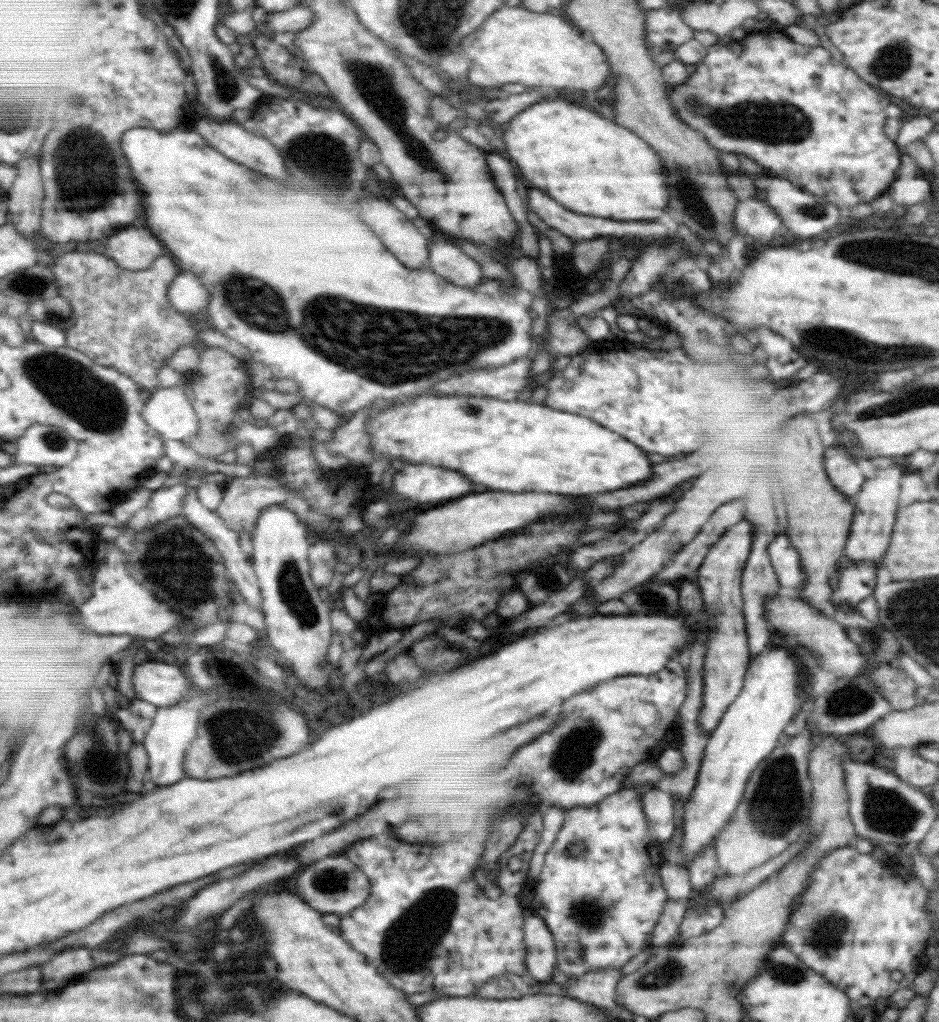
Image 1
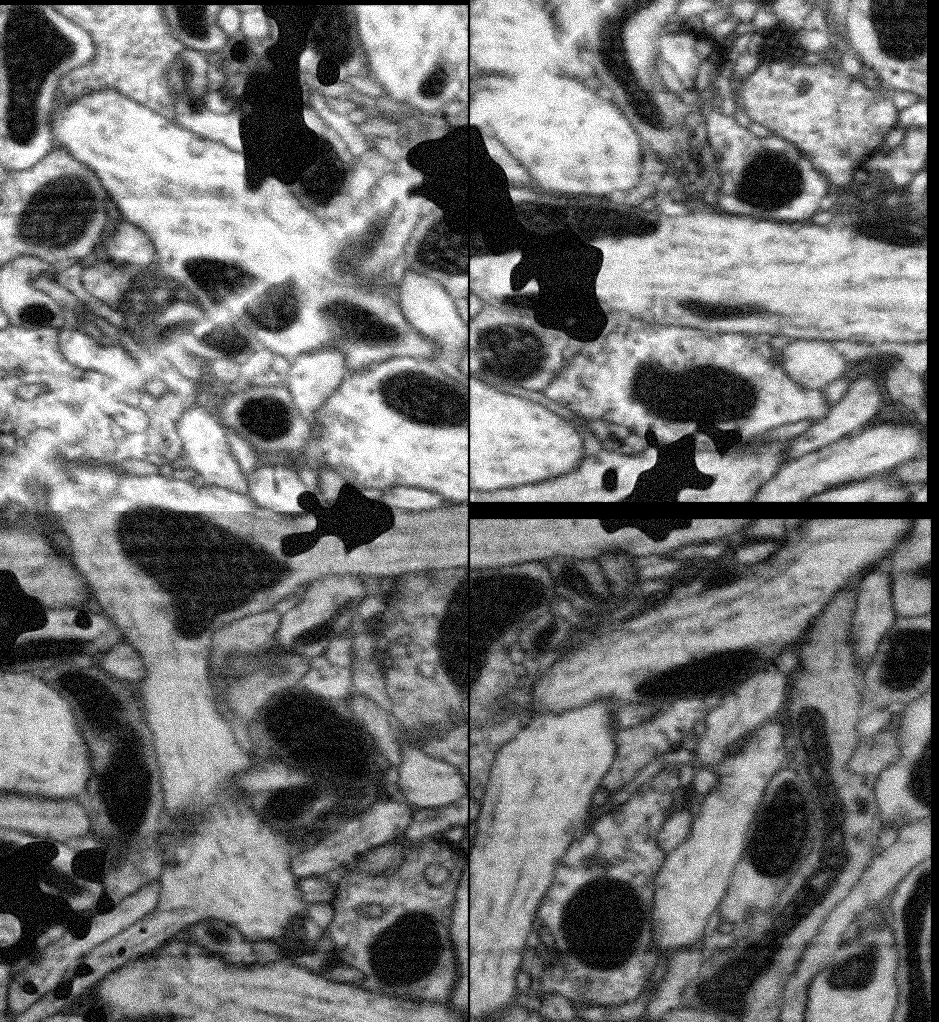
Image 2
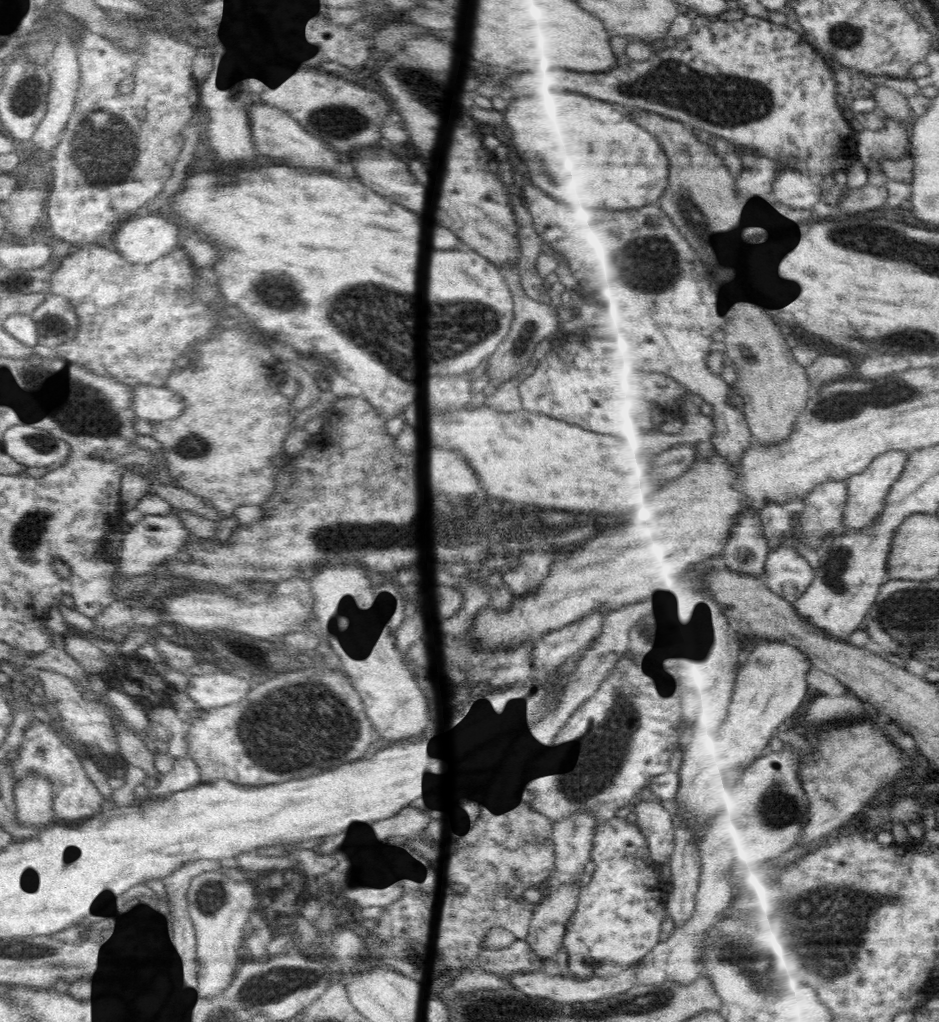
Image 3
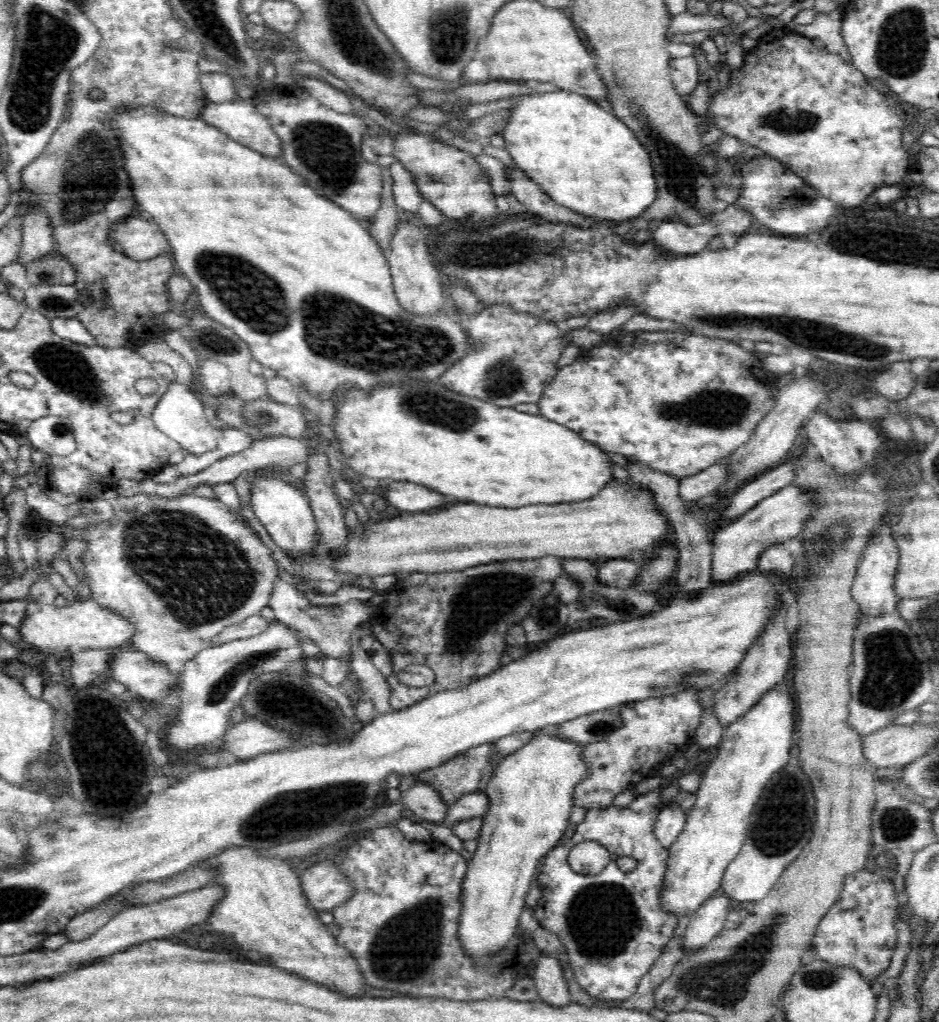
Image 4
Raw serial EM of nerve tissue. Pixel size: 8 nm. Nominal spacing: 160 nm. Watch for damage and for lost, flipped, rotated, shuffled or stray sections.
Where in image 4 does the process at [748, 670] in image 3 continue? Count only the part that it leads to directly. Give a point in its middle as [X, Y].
[760, 744]

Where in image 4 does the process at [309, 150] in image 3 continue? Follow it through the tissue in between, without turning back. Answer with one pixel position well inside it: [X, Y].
[240, 121]

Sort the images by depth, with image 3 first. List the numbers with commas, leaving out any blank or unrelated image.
3, 1, 4, 2

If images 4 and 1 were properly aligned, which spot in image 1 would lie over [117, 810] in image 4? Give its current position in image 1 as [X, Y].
[114, 819]

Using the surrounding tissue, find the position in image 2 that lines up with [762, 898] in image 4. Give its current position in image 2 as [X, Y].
[761, 899]

